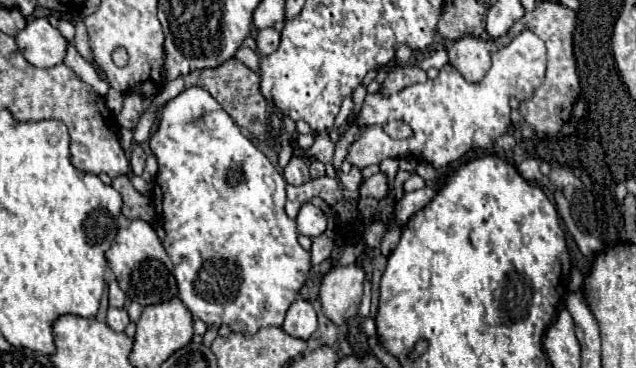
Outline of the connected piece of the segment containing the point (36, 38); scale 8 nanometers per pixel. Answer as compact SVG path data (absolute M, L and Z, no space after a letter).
M35 18L17 34L17 44L33 66L51 68L63 62L69 40L47 18Z

